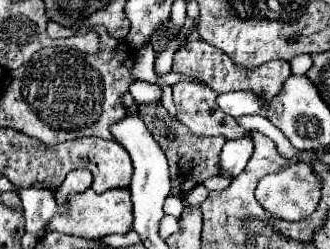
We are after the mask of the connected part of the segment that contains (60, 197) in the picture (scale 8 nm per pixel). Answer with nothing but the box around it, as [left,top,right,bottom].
[57,168,93,204]

